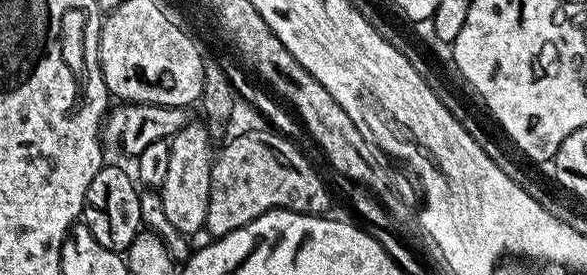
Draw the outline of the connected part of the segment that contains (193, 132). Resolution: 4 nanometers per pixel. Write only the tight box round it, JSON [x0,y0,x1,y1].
[159,121,214,236]

